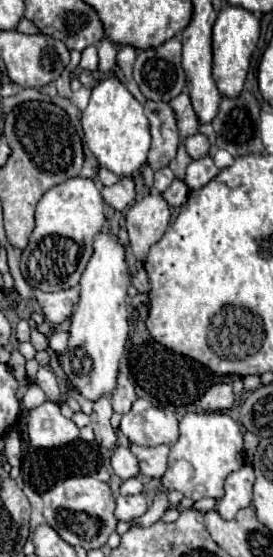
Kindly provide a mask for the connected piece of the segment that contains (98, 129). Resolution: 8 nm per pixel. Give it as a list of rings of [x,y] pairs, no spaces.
[[[117,77],[103,79],[93,87],[89,105],[81,117],[81,125],[87,145],[97,157],[99,165],[107,167],[115,175],[129,177],[147,161],[147,151],[151,143],[149,121],[143,113],[143,105],[127,91],[127,87]]]

